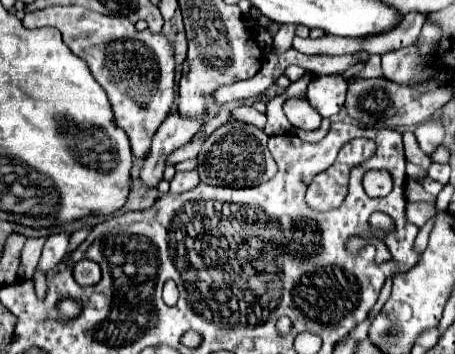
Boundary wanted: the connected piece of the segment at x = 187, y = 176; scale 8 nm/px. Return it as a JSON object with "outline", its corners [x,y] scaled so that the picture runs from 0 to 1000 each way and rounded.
{"outline":[[[387,483],[382,506],[374,511],[374,545],[404,545],[435,523],[435,489],[431,483]]]}

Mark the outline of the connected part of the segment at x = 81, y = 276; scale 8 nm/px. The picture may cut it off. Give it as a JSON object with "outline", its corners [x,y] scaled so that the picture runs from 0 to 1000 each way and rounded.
{"outline":[[[180,732],[176,743],[167,743],[163,754],[163,788],[189,811],[189,805],[211,805],[220,794],[220,754],[198,737],[198,732]]]}

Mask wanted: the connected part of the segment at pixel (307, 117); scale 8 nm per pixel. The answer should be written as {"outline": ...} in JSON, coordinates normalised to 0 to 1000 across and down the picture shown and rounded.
{"outline":[[[642,274],[624,291],[624,319],[642,359],[651,364],[673,364],[673,370],[695,370],[703,359],[703,319],[681,297],[677,274]]]}

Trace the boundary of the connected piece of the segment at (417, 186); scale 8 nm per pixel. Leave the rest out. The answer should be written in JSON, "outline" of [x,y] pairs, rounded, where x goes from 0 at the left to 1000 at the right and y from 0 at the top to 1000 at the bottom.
{"outline":[[[892,506],[892,562],[897,568],[941,568],[941,573],[954,573],[958,556],[941,551],[932,534],[927,534],[927,517],[919,506]]]}

